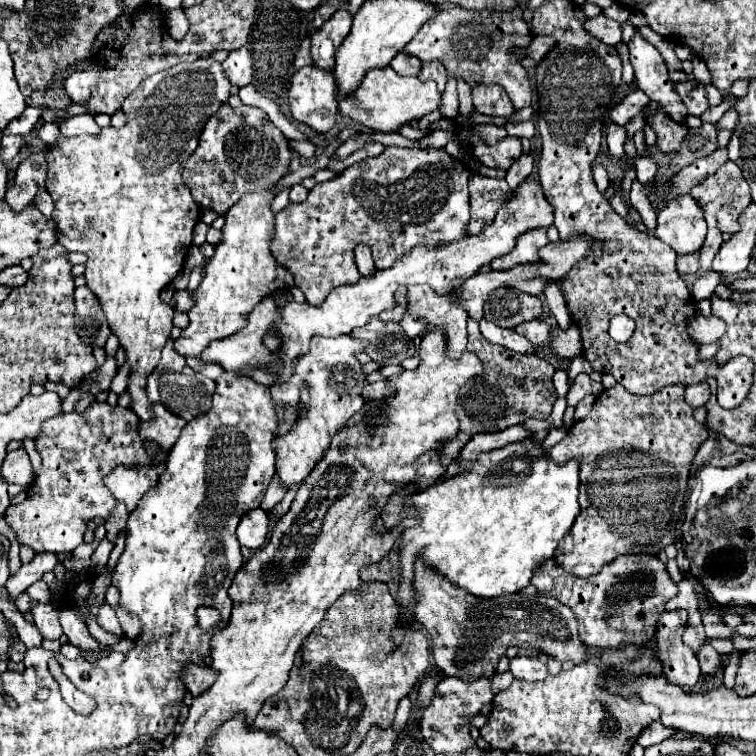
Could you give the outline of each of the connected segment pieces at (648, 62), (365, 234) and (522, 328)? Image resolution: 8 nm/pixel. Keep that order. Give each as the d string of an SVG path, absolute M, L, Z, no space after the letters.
M638 31L634 33L628 47L630 47L630 63L638 79L638 89L644 91L650 97L650 101L656 101L672 121L684 123L688 111L680 95L674 91L674 83L668 77L666 63L658 53L658 49L648 41L644 41Z
M386 147L382 155L350 165L334 181L318 183L308 193L306 201L288 203L276 215L270 251L276 263L292 273L294 285L302 289L308 303L322 305L322 299L326 299L332 289L340 287L342 283L354 283L354 279L358 279L354 247L360 243L372 249L374 263L378 269L382 269L402 259L404 251L410 251L410 247L416 247L418 243L436 245L456 243L462 239L462 235L466 235L466 221L470 219L468 179L470 173L444 149Z
M542 319L524 321L518 327L514 327L514 331L528 337L532 347L542 347L542 345L548 345L548 341L550 341L550 327Z

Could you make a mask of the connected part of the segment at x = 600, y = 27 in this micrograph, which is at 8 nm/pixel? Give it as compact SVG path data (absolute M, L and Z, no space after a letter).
M598 15L594 19L586 19L582 23L582 27L592 35L596 37L598 41L606 43L606 45L616 45L622 41L622 31L620 31L620 23L604 17L604 15Z

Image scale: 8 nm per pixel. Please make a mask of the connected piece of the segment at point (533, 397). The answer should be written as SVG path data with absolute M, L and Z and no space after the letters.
M468 319L468 351L476 353L482 361L484 373L476 375L460 389L456 415L460 421L460 431L468 435L494 433L510 425L524 423L526 419L546 419L552 413L556 401L556 389L552 383L554 367L534 353L516 353L502 345L488 343L474 319Z

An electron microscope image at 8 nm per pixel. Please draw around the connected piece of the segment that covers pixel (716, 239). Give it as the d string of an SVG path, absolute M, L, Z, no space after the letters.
M708 229L706 241L700 249L700 269L702 271L708 271L712 267L712 259L716 257L720 245L722 245L722 233L718 229Z

